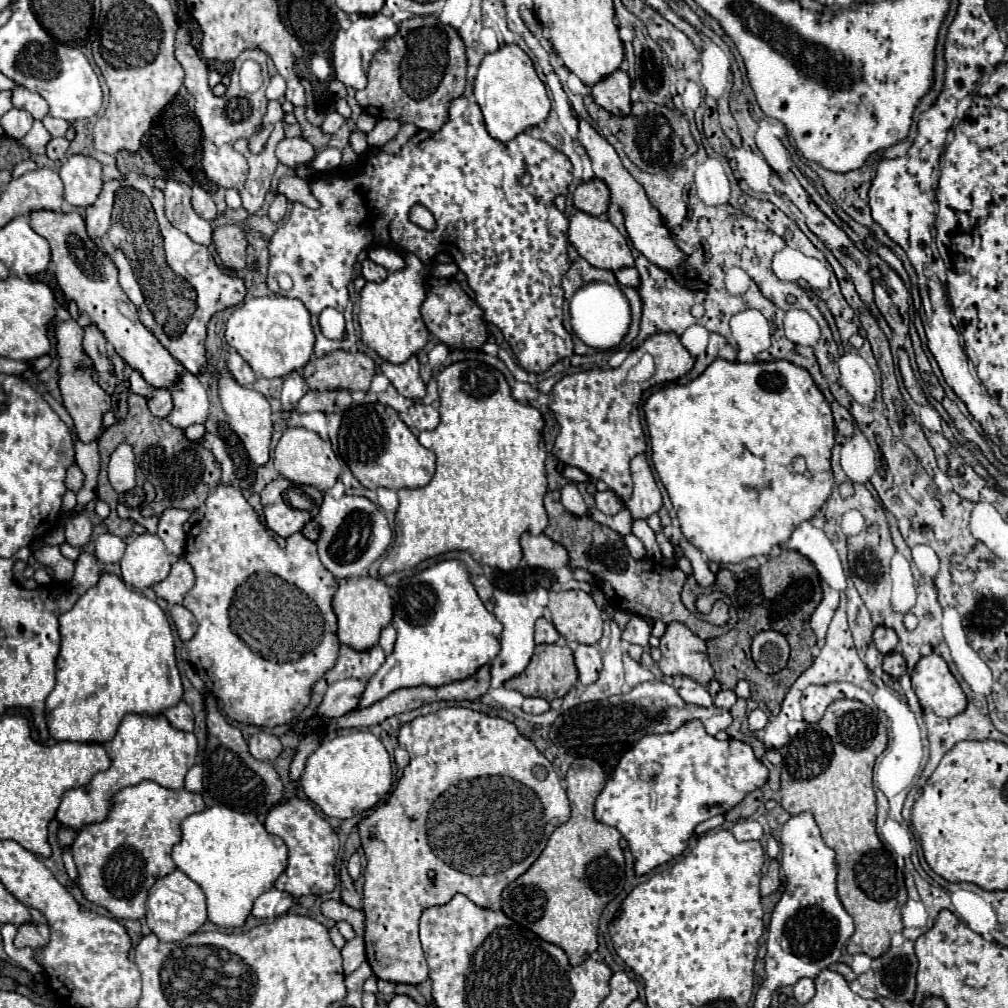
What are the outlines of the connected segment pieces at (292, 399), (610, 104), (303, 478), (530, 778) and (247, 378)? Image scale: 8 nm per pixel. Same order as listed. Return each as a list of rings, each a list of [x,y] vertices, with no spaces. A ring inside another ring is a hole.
[[[290,372],[290,376],[284,380],[284,388],[282,388],[282,396],[280,396],[284,416],[288,416],[286,410],[294,408],[298,404],[298,400],[304,396],[302,386],[304,386],[304,378],[298,372]]]
[[[616,70],[608,78],[600,80],[596,86],[592,86],[592,98],[614,116],[628,116],[632,108],[628,74]]]
[[[306,428],[284,430],[284,434],[278,440],[278,446],[274,450],[274,466],[286,480],[296,482],[296,484],[310,484],[322,492],[332,488],[342,472],[340,462],[332,450],[332,444],[328,440],[320,438],[316,432],[310,432]]]
[[[442,708],[434,714],[428,716],[418,716],[416,720],[400,726],[398,730],[398,742],[402,748],[408,750],[410,754],[410,764],[404,768],[402,778],[396,784],[396,790],[392,792],[392,796],[388,798],[386,804],[378,806],[370,816],[362,818],[358,822],[358,832],[361,840],[361,848],[364,848],[366,854],[366,870],[364,870],[364,914],[366,914],[366,934],[364,934],[364,942],[366,942],[366,960],[372,966],[374,974],[382,980],[388,982],[406,982],[406,984],[422,984],[428,978],[428,964],[424,958],[424,952],[420,948],[420,940],[418,940],[418,918],[420,912],[424,908],[436,906],[436,904],[446,904],[450,902],[450,898],[454,894],[466,894],[472,902],[476,902],[478,906],[496,906],[500,900],[502,890],[516,880],[518,876],[522,876],[540,856],[540,852],[544,850],[548,836],[570,818],[570,802],[566,798],[566,790],[560,784],[560,778],[556,776],[552,764],[536,750],[536,746],[522,738],[520,732],[516,730],[516,726],[512,722],[506,722],[502,718],[496,716],[488,716],[482,712],[474,712],[468,708]],[[428,870],[434,872],[434,878],[428,876]]]
[[[230,350],[226,366],[228,366],[230,374],[234,376],[234,380],[236,380],[238,384],[242,384],[242,386],[252,386],[252,384],[256,382],[256,374],[252,372],[250,364],[248,364],[248,362],[238,354],[238,352]]]

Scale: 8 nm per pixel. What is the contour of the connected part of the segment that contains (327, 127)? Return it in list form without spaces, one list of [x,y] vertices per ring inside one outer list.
[[[330,112],[330,114],[326,114],[320,130],[322,130],[324,134],[336,134],[338,128],[340,128],[344,122],[346,122],[346,120],[344,120],[338,112]]]

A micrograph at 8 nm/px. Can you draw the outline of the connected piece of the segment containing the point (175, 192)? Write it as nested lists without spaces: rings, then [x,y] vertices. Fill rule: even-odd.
[[[168,180],[164,194],[166,194],[166,218],[170,220],[170,224],[182,230],[184,234],[188,234],[194,242],[202,246],[210,246],[212,226],[192,210],[188,188],[180,182]]]

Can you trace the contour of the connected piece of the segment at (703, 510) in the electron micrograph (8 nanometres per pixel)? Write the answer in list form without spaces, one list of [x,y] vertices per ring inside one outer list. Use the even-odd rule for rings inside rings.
[[[718,358],[692,382],[668,384],[668,386],[654,390],[648,396],[648,400],[644,402],[644,416],[646,416],[646,426],[648,426],[648,434],[650,434],[650,444],[652,444],[652,462],[660,476],[660,482],[664,484],[664,488],[672,500],[672,506],[680,520],[682,532],[688,538],[688,542],[694,544],[712,562],[730,564],[730,562],[744,562],[752,556],[770,554],[772,546],[784,544],[798,524],[802,524],[804,520],[810,520],[820,510],[820,506],[826,502],[826,498],[830,496],[830,492],[834,488],[834,476],[830,470],[830,452],[834,446],[836,430],[834,430],[830,406],[828,406],[824,394],[814,384],[812,376],[804,368],[798,368],[798,366],[790,364],[788,360],[742,364],[742,362],[728,362],[728,360]]]

